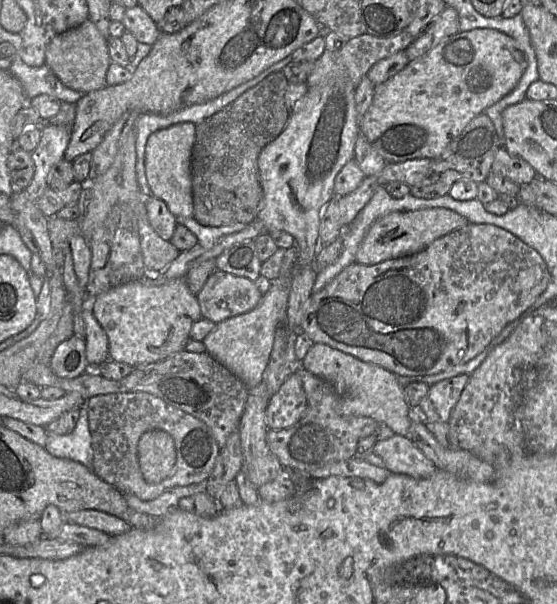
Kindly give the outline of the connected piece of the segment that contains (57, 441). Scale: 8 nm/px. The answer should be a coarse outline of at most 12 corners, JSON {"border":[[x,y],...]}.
{"border":[[86,402],[74,430],[47,433],[45,449],[55,457],[92,467]]}

